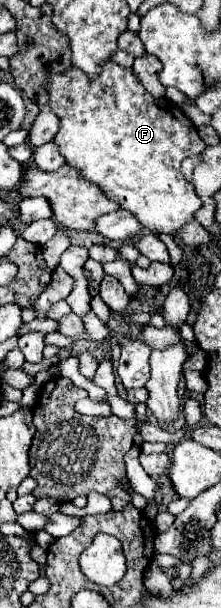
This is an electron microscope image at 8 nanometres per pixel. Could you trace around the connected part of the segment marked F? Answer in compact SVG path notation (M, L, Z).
M113 62L103 66L103 74L95 82L89 82L79 68L71 68L65 74L51 76L47 90L51 94L49 108L61 118L55 142L59 144L67 164L73 164L85 180L99 184L109 198L117 200L121 208L133 212L139 222L155 234L177 236L185 224L195 220L201 200L193 184L183 178L179 164L185 158L195 156L195 152L203 152L205 142L199 138L197 128L177 104L171 100L167 104L167 98L151 100L151 94L139 84L133 70L121 68Z

